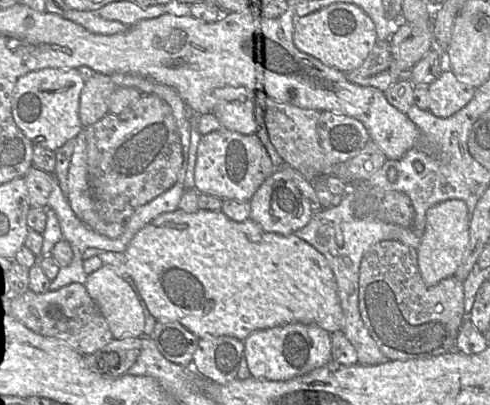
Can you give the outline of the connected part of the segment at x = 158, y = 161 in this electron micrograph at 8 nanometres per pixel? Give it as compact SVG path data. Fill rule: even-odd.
M142 94L119 115L105 115L85 128L85 137L88 183L98 215L107 223L125 223L139 207L171 188L178 179L183 163L180 135L168 107L157 96Z

